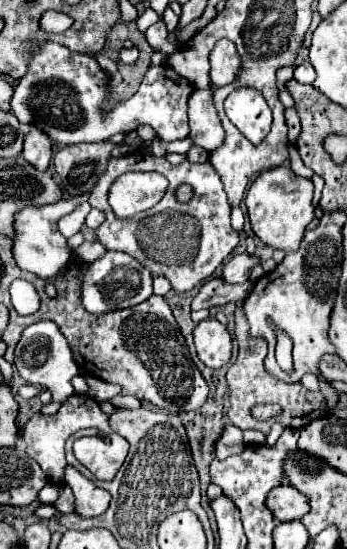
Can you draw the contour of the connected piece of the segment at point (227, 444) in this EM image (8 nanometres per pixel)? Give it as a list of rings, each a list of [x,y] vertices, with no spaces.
[[[227,425],[221,433],[221,439],[215,445],[217,449],[217,459],[223,461],[231,455],[241,455],[245,451],[245,443],[243,443],[243,433],[239,427],[235,425]]]

